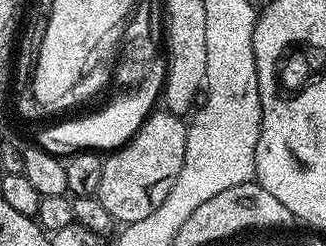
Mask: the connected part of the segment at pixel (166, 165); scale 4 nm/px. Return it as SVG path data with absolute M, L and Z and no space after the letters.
M153 110L124 145L104 157L103 178L96 197L113 222L121 220L122 225L139 222L139 218L147 218L147 214L155 214L155 210L159 210L163 198L167 198L171 186L175 186L179 170L183 170L188 133L182 117L164 110Z

